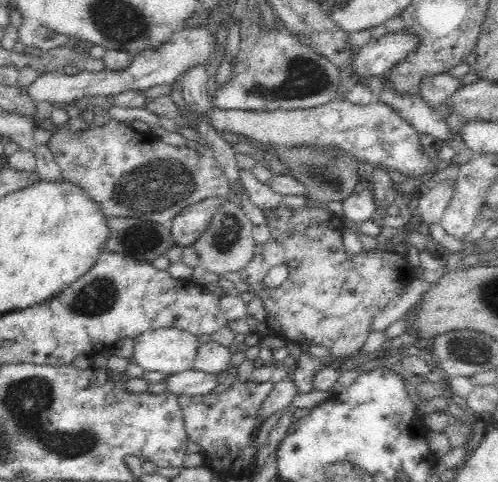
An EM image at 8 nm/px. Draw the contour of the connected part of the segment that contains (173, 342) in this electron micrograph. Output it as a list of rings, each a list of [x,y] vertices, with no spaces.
[[[160,328],[141,333],[135,337],[134,345],[130,361],[136,362],[144,372],[156,371],[168,376],[193,369],[199,343],[192,333],[178,328]]]

